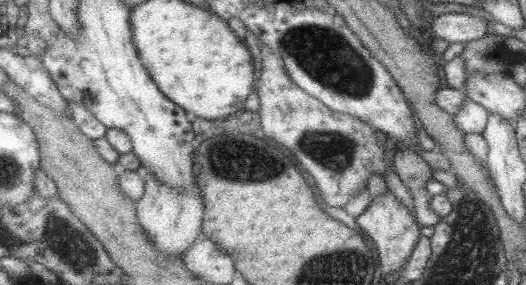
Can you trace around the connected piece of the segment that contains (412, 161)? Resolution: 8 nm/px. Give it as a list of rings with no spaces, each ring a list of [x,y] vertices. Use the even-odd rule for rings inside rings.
[[[397,150],[394,159],[396,172],[413,194],[418,223],[423,228],[436,225],[442,216],[430,208],[432,195],[426,190],[426,184],[433,179],[432,167],[422,156],[411,150]]]

